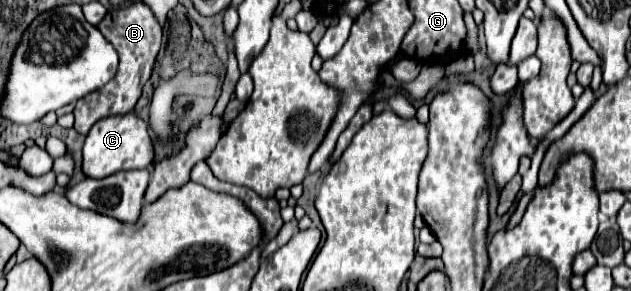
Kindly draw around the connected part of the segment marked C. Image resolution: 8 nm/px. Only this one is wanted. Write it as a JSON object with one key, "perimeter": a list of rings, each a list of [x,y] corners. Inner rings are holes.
{"perimeter":[[[128,113],[124,117],[108,117],[98,121],[86,137],[86,143],[82,149],[82,171],[86,177],[104,179],[118,171],[146,169],[152,161],[152,155],[154,155],[152,139],[148,135],[146,121],[138,119],[134,113]]]}

